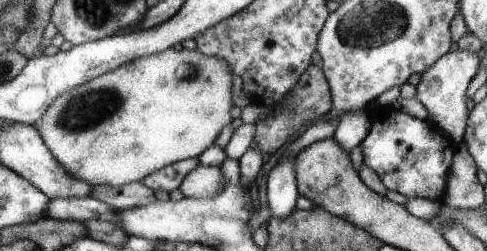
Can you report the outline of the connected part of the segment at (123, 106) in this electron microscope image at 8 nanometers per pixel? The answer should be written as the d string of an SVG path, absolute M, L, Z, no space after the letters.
M168 48L136 58L62 92L33 125L58 166L90 186L124 186L168 164L198 157L230 122L231 74L226 62L194 50Z

